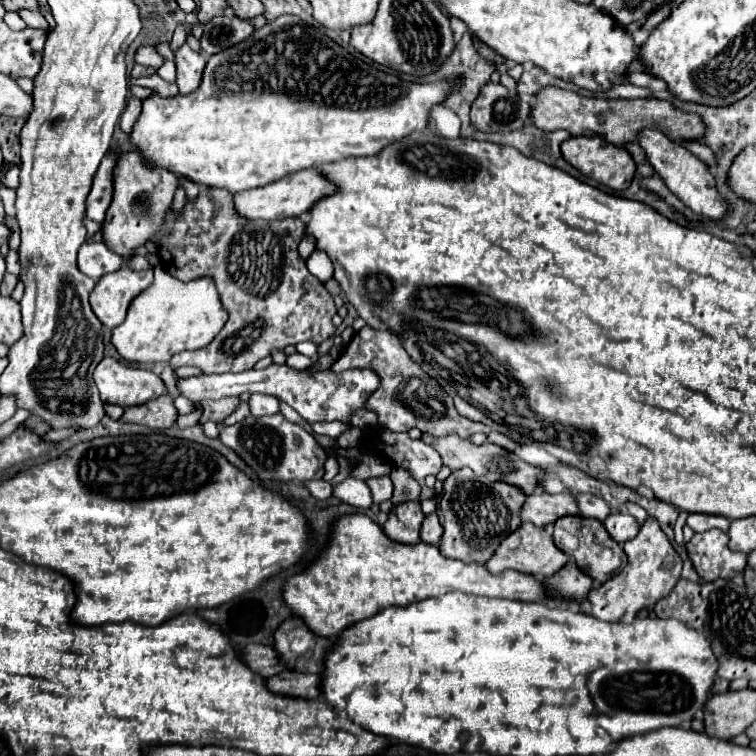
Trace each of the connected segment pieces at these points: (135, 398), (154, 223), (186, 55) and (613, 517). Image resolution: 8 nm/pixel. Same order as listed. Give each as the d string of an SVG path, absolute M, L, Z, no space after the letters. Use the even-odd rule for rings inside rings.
M104 358L96 366L94 382L104 402L120 404L124 408L166 394L164 382L154 372L130 368L114 358Z
M138 152L122 154L114 168L114 198L102 222L104 242L110 250L128 258L136 246L142 246L164 222L164 214L170 210L178 178L164 168L150 168Z
M188 44L180 46L174 52L174 56L176 56L176 68L178 68L176 86L180 94L190 94L198 90L198 84L202 82L202 72L206 68L206 56L194 52Z
M612 512L612 514L604 520L604 526L606 526L608 534L610 534L618 544L622 544L622 542L630 540L632 536L636 536L636 534L638 534L638 528L640 528L640 524L636 522L634 516L622 514L622 512Z

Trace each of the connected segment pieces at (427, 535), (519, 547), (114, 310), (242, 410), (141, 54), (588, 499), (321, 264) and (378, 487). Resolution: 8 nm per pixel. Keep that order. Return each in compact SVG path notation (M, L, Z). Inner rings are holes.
M432 512L432 514L428 514L424 518L422 530L420 530L420 538L422 538L422 542L440 546L440 542L442 542L442 524L440 524L436 512Z
M522 522L522 524L520 524L520 528L518 528L516 532L512 532L512 534L510 534L510 536L508 536L508 538L506 538L506 540L504 540L504 542L502 542L500 546L498 546L498 550L494 552L494 556L492 556L492 558L490 558L488 562L486 562L486 568L488 568L488 570L490 570L492 574L500 574L500 572L504 572L504 570L516 570L516 572L526 572L526 574L532 574L532 576L538 576L538 578L548 578L548 576L552 576L554 572L558 572L558 570L560 570L560 568L562 568L562 566L564 566L566 562L568 562L568 556L566 556L564 552L560 552L560 550L558 550L558 548L554 546L554 542L552 542L552 536L550 536L550 534L548 534L548 532L544 530L544 528L538 528L538 526L534 526L534 524L530 524L530 522ZM522 568L558 568L558 570L522 570Z
M120 268L112 274L102 276L90 294L94 314L108 330L120 326L126 318L126 310L132 298L138 296L144 288L148 288L152 280L154 280L152 268L148 270Z
M242 402L224 422L222 422L222 426L228 426L228 424L234 424L234 422L240 422L242 418L246 418L250 412L248 412L248 404L246 402Z
M140 46L134 60L136 60L136 64L152 66L152 68L160 68L164 64L164 58L156 52L156 48L148 48L148 46Z
M578 494L576 496L576 504L578 504L578 516L582 518L596 518L596 520L604 520L610 510L606 506L606 502L594 494Z
M314 250L312 254L310 254L310 258L306 260L306 264L308 264L308 270L316 276L316 278L320 278L322 282L326 282L328 278L332 278L332 264L330 264L330 258L326 256L326 252L318 252L318 250Z
M388 474L386 476L378 476L378 478L370 478L370 480L366 480L366 484L372 490L372 498L374 498L376 504L392 498L394 486L392 486L392 480L390 480Z

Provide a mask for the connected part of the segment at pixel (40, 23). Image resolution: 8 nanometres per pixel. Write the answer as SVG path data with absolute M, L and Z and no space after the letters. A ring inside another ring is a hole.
M20 10L18 12L22 16L22 20L26 22L26 26L30 28L38 28L38 30L48 30L48 22L40 12L30 12L30 10Z

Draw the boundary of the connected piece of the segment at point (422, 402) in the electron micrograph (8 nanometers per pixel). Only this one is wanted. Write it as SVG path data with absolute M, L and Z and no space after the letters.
M364 326L360 332L356 332L342 356L332 364L334 372L344 372L348 368L372 368L378 372L382 382L380 388L366 402L366 408L376 412L380 424L392 432L408 432L410 428L418 428L430 436L456 434L460 438L470 438L476 432L490 432L486 424L474 422L456 412L452 398L442 390L442 386L434 378L422 372L422 368L402 348L394 332L374 330L370 326Z

